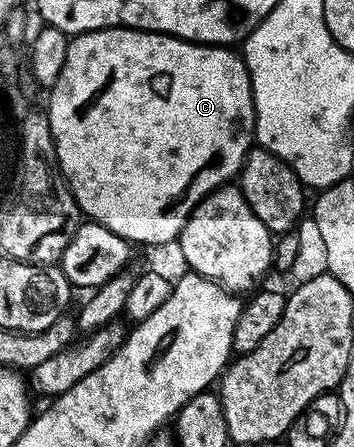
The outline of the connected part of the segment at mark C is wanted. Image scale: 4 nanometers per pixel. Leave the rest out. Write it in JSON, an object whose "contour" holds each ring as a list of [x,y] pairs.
{"contour":[[[104,27],[98,31],[85,31],[70,38],[67,45],[67,58],[63,61],[63,70],[59,72],[59,81],[48,88],[49,107],[47,114],[51,133],[57,150],[57,160],[61,174],[73,192],[77,206],[92,222],[102,223],[111,233],[128,239],[130,244],[169,243],[178,238],[191,213],[206,195],[218,187],[224,187],[238,178],[245,156],[251,150],[255,139],[253,130],[253,90],[249,80],[249,70],[244,58],[225,45],[206,45],[191,43],[188,39],[176,39],[173,35],[160,35],[158,31],[138,31],[135,27]]]}

